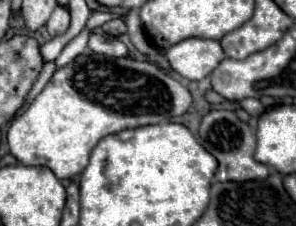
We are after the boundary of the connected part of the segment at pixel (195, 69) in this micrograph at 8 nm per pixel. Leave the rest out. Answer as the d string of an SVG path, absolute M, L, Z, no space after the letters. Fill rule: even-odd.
M192 37L164 49L164 57L170 61L176 73L198 81L208 77L226 55L218 41Z

